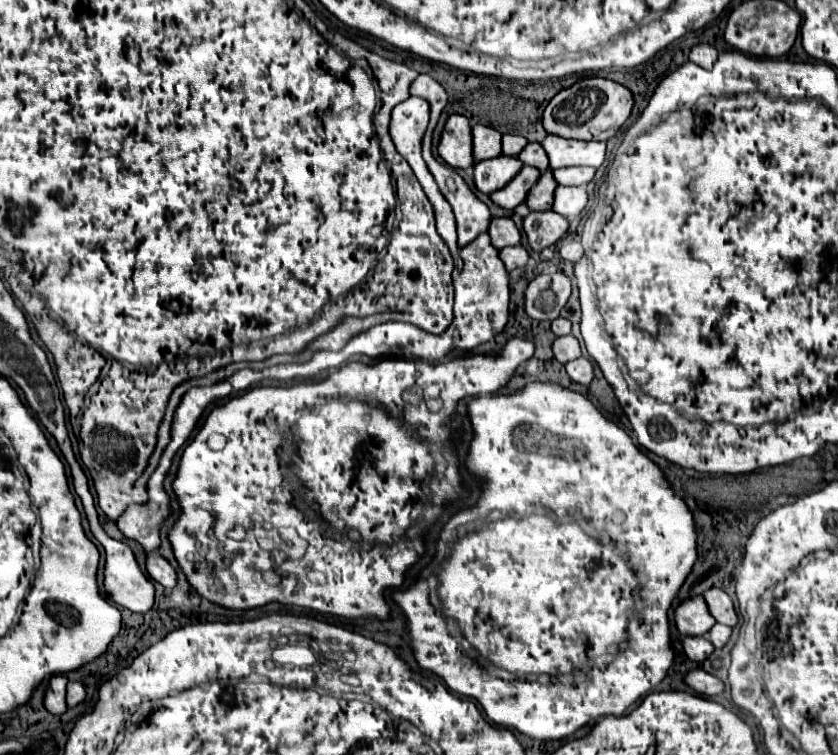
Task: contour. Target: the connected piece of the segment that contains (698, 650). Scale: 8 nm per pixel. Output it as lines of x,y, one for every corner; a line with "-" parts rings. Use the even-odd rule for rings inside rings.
686,637
684,639
684,653
692,659
692,661
704,661
706,657
710,657
714,651
712,643
708,641
708,637

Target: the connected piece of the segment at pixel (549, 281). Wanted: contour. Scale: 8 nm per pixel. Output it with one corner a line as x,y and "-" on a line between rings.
562,271
538,275
526,289
526,313
538,321
554,321
568,303
572,283

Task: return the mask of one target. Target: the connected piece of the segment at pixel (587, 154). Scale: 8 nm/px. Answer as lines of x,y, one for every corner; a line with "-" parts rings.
548,135
542,141
542,147
548,153
552,169
572,165
600,167
606,159
606,141
574,141
558,135

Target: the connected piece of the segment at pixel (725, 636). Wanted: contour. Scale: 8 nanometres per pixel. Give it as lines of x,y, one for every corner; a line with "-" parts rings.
716,623
716,625
710,629
710,641
714,643
716,649
722,649
722,647
730,641
730,635
732,635
732,627
728,627
728,625

